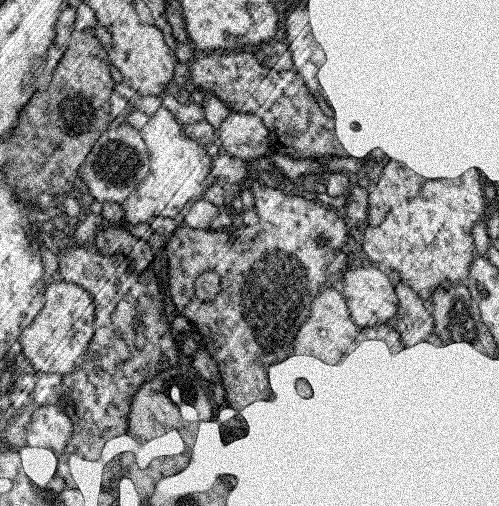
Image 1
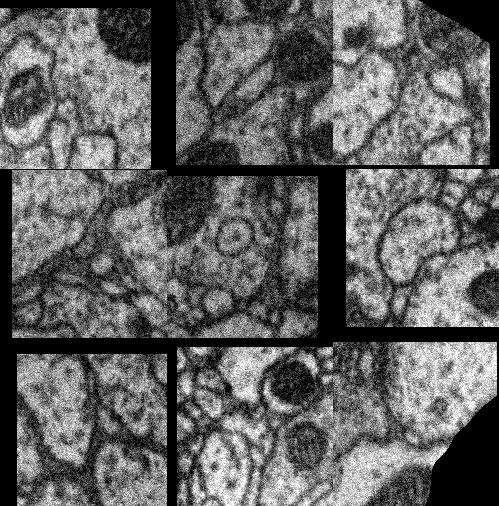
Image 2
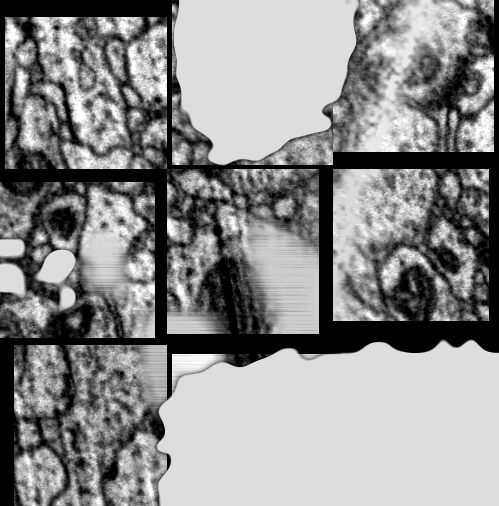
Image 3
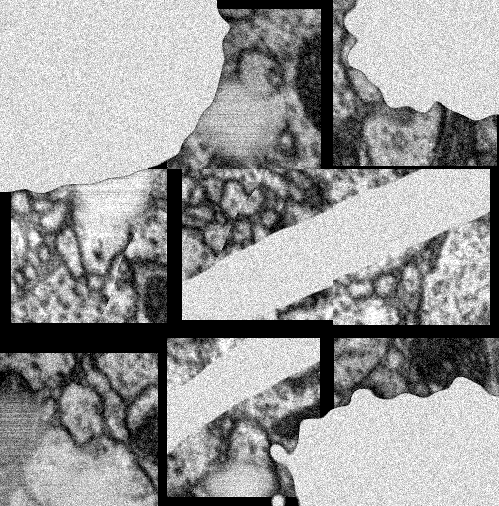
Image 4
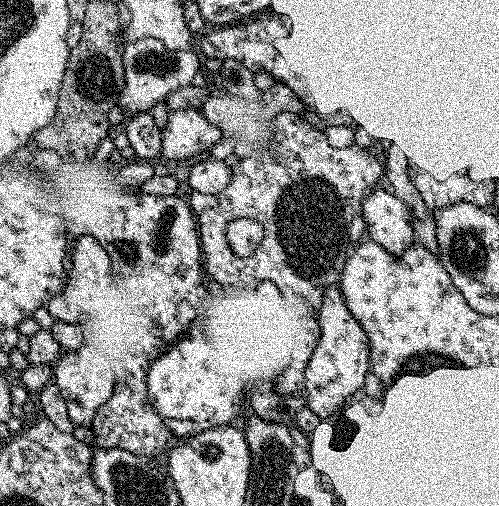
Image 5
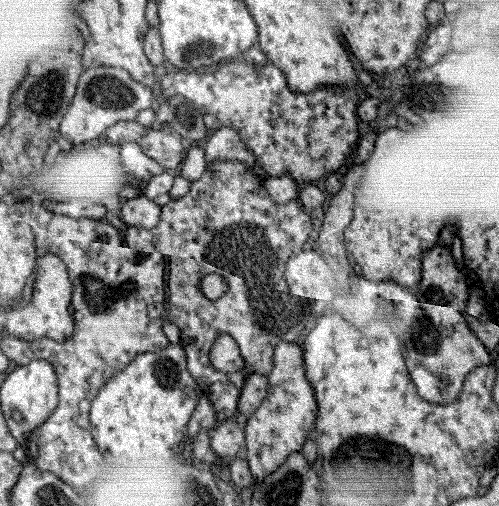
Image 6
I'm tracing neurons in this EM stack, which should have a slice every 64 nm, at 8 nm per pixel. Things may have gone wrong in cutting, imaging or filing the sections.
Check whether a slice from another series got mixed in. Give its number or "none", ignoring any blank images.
none

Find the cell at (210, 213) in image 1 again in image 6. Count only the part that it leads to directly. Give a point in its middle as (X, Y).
(142, 212)

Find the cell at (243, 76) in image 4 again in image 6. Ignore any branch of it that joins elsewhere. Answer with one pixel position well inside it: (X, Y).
(212, 287)

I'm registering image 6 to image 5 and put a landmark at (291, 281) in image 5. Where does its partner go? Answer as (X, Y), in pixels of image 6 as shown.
(251, 340)

